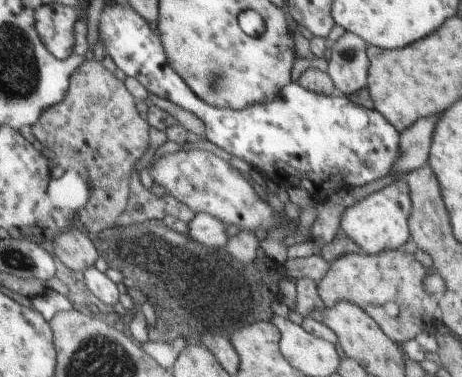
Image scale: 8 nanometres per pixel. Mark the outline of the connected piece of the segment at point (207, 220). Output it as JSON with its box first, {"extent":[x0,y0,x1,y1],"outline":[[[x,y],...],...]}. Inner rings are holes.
{"extent":[187,213,230,248],"outline":[[[195,213],[194,218],[188,224],[187,234],[198,244],[202,244],[206,248],[222,248],[224,244],[228,244],[230,237],[226,232],[226,224],[220,222],[218,218],[214,218],[212,214]]]}

